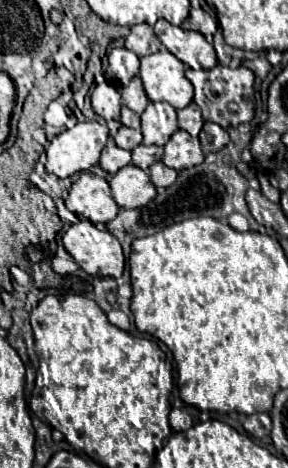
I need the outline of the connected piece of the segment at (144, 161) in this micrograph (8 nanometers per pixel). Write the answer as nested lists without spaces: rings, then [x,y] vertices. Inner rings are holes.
[[[141,143],[131,153],[133,153],[133,165],[141,167],[143,171],[149,171],[149,167],[163,157],[163,147],[157,147],[157,145],[147,147]]]

